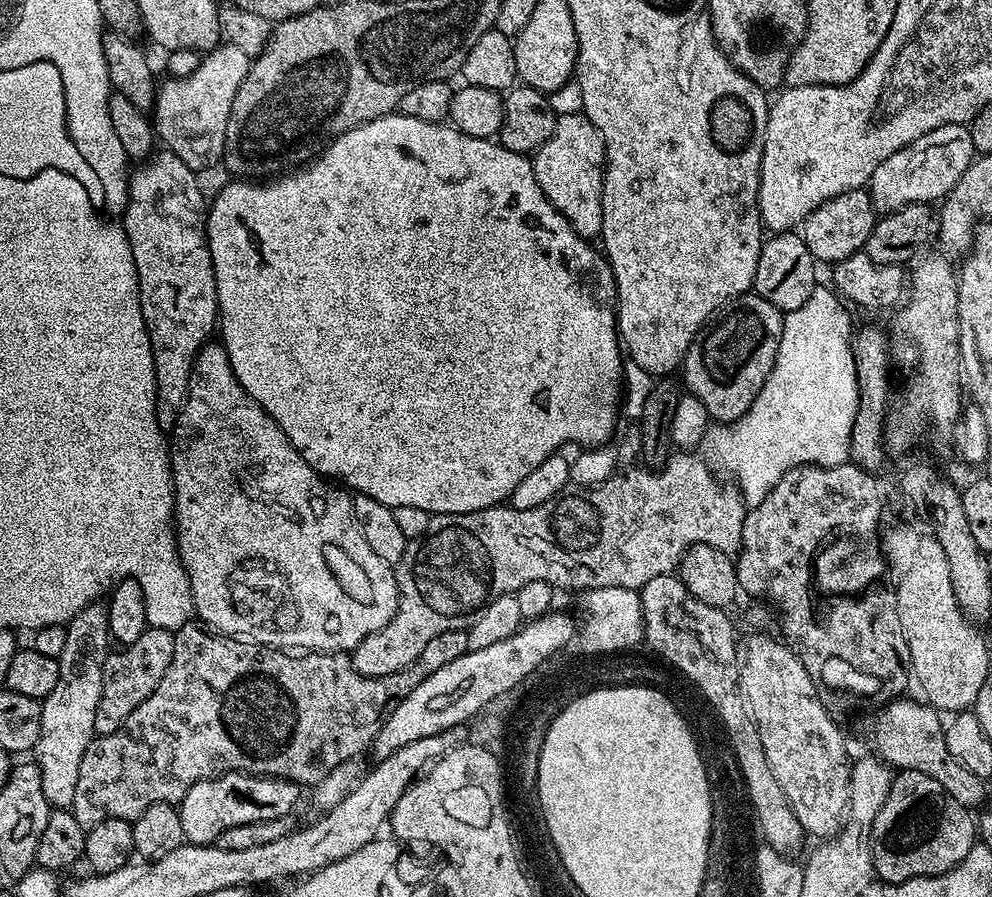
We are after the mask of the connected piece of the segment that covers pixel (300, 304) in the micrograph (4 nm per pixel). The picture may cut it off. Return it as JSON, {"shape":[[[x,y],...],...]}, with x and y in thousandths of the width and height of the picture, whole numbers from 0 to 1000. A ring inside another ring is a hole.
{"shape":[[[392,127],[392,128],[389,128],[389,129],[386,129],[386,130],[385,130],[385,132],[377,132],[377,133],[376,133],[376,134],[369,134],[369,135],[367,135],[367,137],[366,137],[366,138],[363,138],[363,139],[362,139],[362,140],[361,140],[361,142],[359,142],[359,143],[355,143],[355,144],[353,144],[353,145],[352,145],[352,146],[351,146],[351,147],[347,147],[347,148],[346,148],[346,149],[345,149],[345,151],[343,151],[343,152],[342,152],[342,154],[340,154],[340,155],[339,155],[339,156],[337,156],[337,157],[335,157],[335,159],[334,159],[334,161],[332,161],[332,162],[331,162],[331,164],[330,164],[330,165],[328,165],[328,166],[327,166],[327,168],[326,168],[326,171],[325,171],[325,172],[324,172],[324,173],[322,173],[322,174],[320,174],[320,175],[318,175],[318,177],[316,177],[316,178],[315,178],[315,179],[314,179],[314,181],[311,181],[311,182],[309,182],[309,183],[307,183],[307,184],[305,184],[305,185],[302,185],[302,186],[299,186],[299,187],[298,187],[298,188],[297,188],[297,191],[295,191],[295,192],[298,192],[298,193],[296,193],[296,194],[295,194],[295,196],[282,196],[282,197],[280,197],[280,198],[279,198],[279,201],[274,201],[274,202],[272,202],[272,203],[271,203],[271,205],[258,205],[258,204],[262,204],[262,203],[255,203],[255,202],[254,202],[254,201],[253,201],[253,200],[250,200],[250,198],[238,198],[238,200],[235,200],[235,201],[234,201],[234,202],[233,202],[233,203],[234,203],[234,204],[235,204],[235,205],[230,205],[230,206],[228,206],[228,207],[227,207],[227,210],[226,210],[226,211],[224,211],[224,212],[223,212],[223,214],[222,214],[222,215],[220,215],[220,216],[219,216],[219,219],[218,219],[218,220],[216,220],[216,221],[215,221],[215,223],[214,223],[214,220],[213,220],[213,223],[212,223],[212,231],[211,231],[211,232],[210,232],[210,233],[209,233],[209,236],[208,236],[208,253],[209,253],[209,256],[210,256],[210,278],[211,278],[211,279],[212,279],[212,288],[213,288],[213,289],[214,289],[214,295],[215,295],[215,297],[216,297],[216,310],[217,310],[217,311],[218,311],[218,327],[219,327],[219,328],[220,328],[220,337],[219,337],[219,338],[218,338],[218,342],[219,342],[219,344],[220,344],[220,375],[221,375],[221,370],[222,370],[222,375],[223,375],[223,376],[222,376],[222,375],[221,375],[221,378],[222,378],[222,379],[223,379],[223,380],[224,380],[224,382],[225,382],[225,385],[226,385],[226,389],[227,389],[227,390],[228,390],[228,395],[229,395],[229,396],[230,396],[230,402],[231,402],[231,404],[232,404],[232,408],[233,408],[233,409],[234,409],[234,416],[235,416],[235,417],[237,417],[237,419],[238,419],[238,420],[239,420],[239,421],[240,421],[240,426],[241,426],[241,427],[242,427],[242,428],[243,428],[243,429],[244,429],[244,430],[245,430],[245,433],[246,433],[246,434],[247,434],[247,435],[248,435],[248,439],[252,439],[252,444],[256,444],[256,448],[260,448],[260,453],[264,453],[264,457],[268,457],[268,462],[272,462],[272,466],[276,466],[276,470],[280,470],[280,475],[281,475],[281,476],[282,476],[282,478],[283,478],[283,479],[284,479],[284,484],[288,484],[288,488],[289,488],[289,489],[290,489],[290,492],[291,492],[291,493],[293,493],[293,495],[294,495],[294,496],[295,496],[295,497],[296,497],[296,502],[297,502],[297,503],[298,503],[298,505],[300,505],[300,507],[302,507],[302,508],[303,508],[303,509],[304,509],[304,512],[305,512],[305,513],[307,513],[307,515],[308,515],[308,516],[310,516],[310,517],[311,517],[311,520],[314,520],[314,522],[316,522],[316,523],[317,523],[317,525],[318,525],[318,526],[322,526],[322,527],[323,527],[323,530],[324,530],[324,531],[326,531],[326,532],[328,532],[328,533],[336,533],[336,532],[335,532],[335,531],[340,531],[340,533],[341,533],[341,534],[343,534],[343,535],[344,535],[344,536],[343,536],[343,535],[340,535],[340,536],[342,536],[342,538],[343,538],[343,540],[344,540],[344,541],[346,541],[346,543],[347,543],[347,544],[348,544],[348,545],[351,545],[351,546],[354,546],[354,547],[355,547],[355,548],[356,548],[356,550],[359,550],[359,551],[362,551],[362,552],[365,552],[365,553],[372,553],[372,554],[373,554],[373,555],[381,555],[381,560],[385,560],[385,561],[386,561],[386,562],[387,562],[387,563],[389,563],[389,564],[390,564],[390,565],[391,565],[391,566],[393,566],[393,567],[396,567],[396,566],[400,566],[400,565],[401,565],[401,564],[421,564],[421,569],[429,569],[429,570],[430,570],[430,571],[432,571],[432,572],[433,572],[433,573],[447,573],[447,572],[450,572],[450,571],[453,571],[453,572],[454,572],[454,573],[470,573],[470,572],[471,572],[471,571],[481,571],[481,570],[482,570],[482,569],[490,569],[490,567],[491,567],[491,566],[499,566],[499,565],[501,565],[501,564],[504,564],[504,563],[507,563],[507,562],[508,562],[508,561],[509,561],[509,559],[511,559],[511,557],[512,557],[512,556],[513,556],[513,555],[514,555],[514,554],[515,554],[515,553],[516,553],[516,552],[517,552],[517,551],[518,551],[518,544],[519,544],[519,543],[520,543],[520,542],[522,542],[522,540],[523,540],[523,538],[524,538],[524,537],[526,537],[526,535],[527,535],[527,534],[528,534],[528,533],[530,533],[530,531],[531,531],[531,530],[532,530],[532,528],[534,528],[534,526],[535,526],[535,525],[536,525],[536,524],[539,524],[539,523],[541,523],[541,521],[542,521],[542,520],[546,520],[546,515],[550,515],[550,511],[554,511],[554,509],[555,509],[555,508],[558,508],[558,507],[561,507],[561,505],[564,505],[564,504],[565,504],[565,503],[566,503],[566,501],[568,501],[568,499],[565,499],[565,498],[567,498],[567,497],[568,497],[568,495],[589,495],[589,496],[585,496],[585,497],[609,497],[609,496],[612,496],[612,495],[613,495],[613,494],[614,494],[614,492],[616,492],[616,491],[613,491],[613,489],[615,489],[615,488],[616,488],[616,486],[617,486],[617,480],[619,480],[619,482],[618,482],[618,486],[619,486],[619,483],[620,483],[620,482],[621,482],[621,480],[622,480],[622,477],[621,477],[621,463],[623,463],[623,462],[624,462],[624,459],[625,459],[625,455],[624,455],[624,450],[625,450],[625,414],[627,414],[627,412],[628,412],[628,410],[629,410],[629,406],[630,406],[630,407],[631,407],[631,401],[630,401],[630,398],[629,398],[629,397],[628,397],[628,396],[627,396],[627,385],[626,385],[626,381],[625,381],[625,371],[624,371],[624,369],[623,369],[623,367],[622,367],[622,363],[621,363],[621,340],[620,340],[620,337],[621,337],[621,311],[620,311],[620,310],[619,310],[619,309],[618,309],[618,308],[617,308],[617,299],[616,299],[616,297],[614,297],[614,295],[613,295],[613,292],[612,292],[612,289],[611,289],[611,287],[610,287],[610,284],[609,284],[609,282],[608,282],[608,280],[605,280],[605,279],[602,279],[602,278],[601,278],[601,281],[600,281],[600,279],[599,279],[599,278],[597,278],[597,276],[596,276],[596,274],[595,274],[595,273],[593,273],[593,272],[596,272],[596,271],[594,271],[594,269],[593,269],[593,268],[592,268],[592,266],[590,266],[590,264],[587,264],[587,263],[584,263],[584,261],[583,261],[583,260],[582,260],[582,259],[581,259],[581,258],[580,258],[580,256],[579,256],[579,252],[575,252],[575,247],[574,247],[574,246],[573,246],[573,244],[572,244],[572,243],[570,243],[570,242],[569,242],[569,240],[568,240],[568,239],[566,239],[566,236],[564,236],[564,234],[561,234],[561,232],[560,232],[560,231],[558,231],[558,230],[557,230],[557,227],[555,227],[555,225],[554,225],[554,224],[553,224],[553,223],[552,223],[552,222],[551,222],[551,221],[550,221],[550,216],[546,216],[546,207],[542,207],[542,198],[541,198],[541,197],[540,197],[540,195],[539,195],[539,194],[538,194],[538,190],[537,190],[537,188],[536,188],[536,181],[535,181],[535,177],[533,177],[533,175],[532,175],[532,174],[531,174],[531,173],[529,173],[529,171],[526,171],[526,169],[519,169],[519,168],[518,168],[518,167],[510,167],[510,166],[509,166],[509,165],[507,165],[507,164],[506,164],[506,162],[505,162],[505,161],[503,161],[503,159],[502,159],[502,158],[501,158],[501,157],[500,157],[500,156],[499,156],[499,155],[495,155],[495,156],[487,156],[487,155],[486,155],[486,154],[474,154],[474,153],[473,153],[473,152],[471,152],[471,151],[470,151],[470,149],[466,149],[466,148],[465,148],[465,147],[463,147],[463,145],[462,145],[462,144],[460,144],[460,143],[457,143],[457,142],[455,142],[455,140],[453,140],[453,139],[452,139],[452,138],[451,138],[451,137],[448,137],[448,136],[445,136],[445,137],[442,137],[442,138],[439,138],[439,137],[438,137],[438,136],[425,136],[425,132],[413,132],[413,130],[412,130],[412,129],[409,129],[409,128],[406,128],[406,127]]]}

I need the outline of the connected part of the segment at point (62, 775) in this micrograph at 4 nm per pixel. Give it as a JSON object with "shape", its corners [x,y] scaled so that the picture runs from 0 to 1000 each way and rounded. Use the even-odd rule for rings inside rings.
{"shape":[[[99,671],[90,673],[69,692],[67,702],[66,721],[58,734],[58,761],[41,781],[42,810],[32,841],[40,856],[42,883],[49,897],[70,902],[79,872],[83,842],[96,821],[95,796],[102,781],[106,734],[111,726],[108,679]]]}

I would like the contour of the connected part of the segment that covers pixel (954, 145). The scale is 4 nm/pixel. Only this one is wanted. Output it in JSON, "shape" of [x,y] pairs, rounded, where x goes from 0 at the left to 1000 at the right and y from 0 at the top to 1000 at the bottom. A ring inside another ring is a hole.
{"shape":[[[973,139],[946,140],[946,145],[929,149],[929,154],[897,172],[897,176],[893,176],[893,181],[889,181],[885,190],[881,190],[873,206],[873,213],[879,221],[879,229],[887,239],[918,227],[940,230],[951,224],[952,220],[962,212],[962,207],[968,202],[970,194],[974,194],[984,173],[979,149]]]}

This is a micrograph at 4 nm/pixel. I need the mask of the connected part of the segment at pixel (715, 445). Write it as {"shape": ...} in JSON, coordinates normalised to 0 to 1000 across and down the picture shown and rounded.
{"shape":[[[823,320],[804,346],[791,351],[780,412],[776,412],[776,421],[772,421],[772,430],[768,430],[756,457],[735,473],[719,472],[710,486],[709,512],[719,526],[741,538],[751,563],[766,562],[792,527],[810,517],[843,522],[856,516],[859,476],[867,456],[867,423],[863,420],[863,400],[859,394],[861,365],[858,350],[851,344],[852,336],[835,321]]]}

